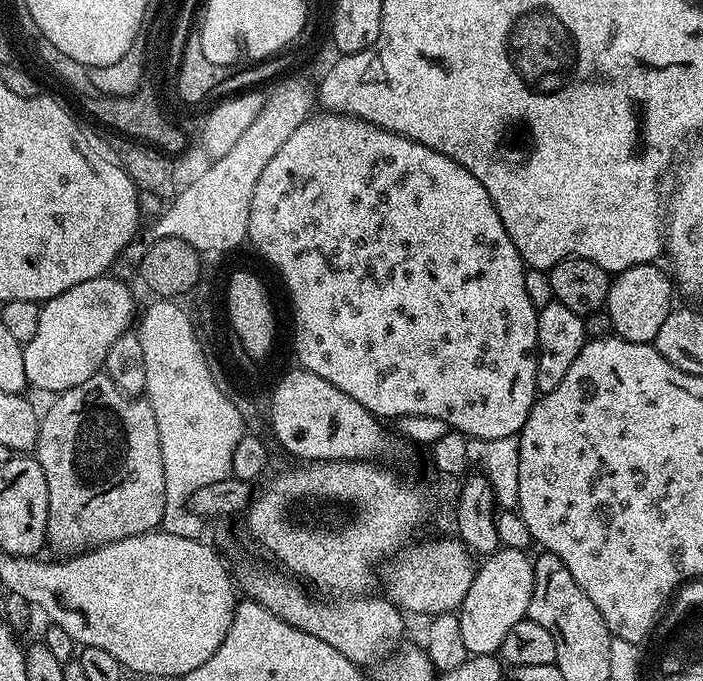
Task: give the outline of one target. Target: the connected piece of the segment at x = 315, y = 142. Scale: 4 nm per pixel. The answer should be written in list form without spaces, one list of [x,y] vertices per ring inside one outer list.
[[[321,111],[319,114],[309,116],[290,139],[270,158],[266,170],[262,170],[262,178],[258,178],[258,186],[254,186],[254,198],[250,198],[250,222],[248,223],[248,240],[253,244],[274,267],[280,271],[284,284],[288,287],[288,296],[292,299],[292,312],[296,315],[296,356],[300,359],[299,367],[306,372],[318,374],[318,378],[326,378],[330,386],[342,390],[342,394],[350,394],[358,406],[362,406],[367,412],[371,412],[377,418],[392,416],[399,418],[406,415],[426,415],[429,418],[442,418],[448,422],[452,430],[461,432],[472,440],[493,440],[494,438],[506,438],[516,436],[522,430],[526,418],[530,414],[533,404],[538,399],[536,391],[536,335],[538,334],[538,322],[536,321],[537,308],[532,305],[526,295],[526,278],[524,273],[526,265],[518,254],[514,242],[510,242],[510,234],[506,234],[506,226],[502,226],[502,218],[498,218],[498,210],[494,210],[494,202],[490,202],[490,194],[486,194],[486,186],[470,174],[458,162],[446,158],[446,154],[438,154],[438,150],[430,150],[430,146],[422,146],[405,136],[394,134],[385,128],[374,126],[365,120],[359,120],[356,116],[342,116],[339,112]]]

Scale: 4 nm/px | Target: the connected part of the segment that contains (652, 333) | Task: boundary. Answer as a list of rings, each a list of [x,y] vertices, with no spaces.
[[[656,262],[630,266],[630,270],[622,270],[611,277],[606,311],[610,316],[613,333],[621,340],[635,344],[652,344],[662,322],[666,322],[666,318],[672,313],[674,284],[669,273],[667,276],[660,266]]]

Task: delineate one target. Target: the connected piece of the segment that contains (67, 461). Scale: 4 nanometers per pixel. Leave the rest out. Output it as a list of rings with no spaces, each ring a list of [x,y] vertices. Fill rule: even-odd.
[[[97,374],[86,378],[82,386],[74,386],[70,390],[59,393],[56,400],[48,409],[43,409],[40,418],[40,429],[36,439],[34,458],[42,466],[42,474],[45,475],[46,490],[48,491],[48,531],[46,544],[56,552],[62,554],[79,554],[109,544],[115,540],[121,540],[127,536],[137,536],[143,532],[150,532],[161,527],[166,506],[166,474],[162,470],[162,446],[158,442],[158,422],[154,418],[154,410],[149,406],[147,399],[133,398],[122,394],[114,382],[103,374]]]

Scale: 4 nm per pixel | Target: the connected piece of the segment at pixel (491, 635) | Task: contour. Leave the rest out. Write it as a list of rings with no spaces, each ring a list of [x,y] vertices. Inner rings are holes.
[[[503,546],[496,549],[496,552],[483,561],[484,564],[475,569],[470,590],[466,598],[461,602],[458,609],[460,625],[462,626],[462,639],[466,641],[466,650],[473,656],[493,655],[499,653],[502,646],[502,638],[518,626],[520,620],[528,615],[530,598],[534,590],[534,570],[532,569],[534,560],[527,551],[518,548],[505,548]]]

